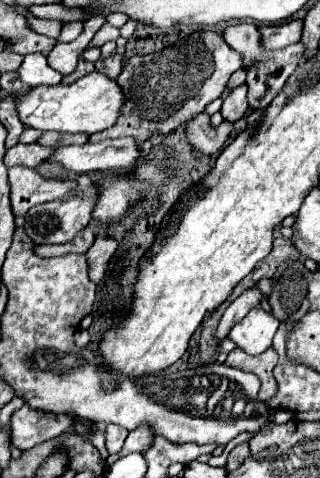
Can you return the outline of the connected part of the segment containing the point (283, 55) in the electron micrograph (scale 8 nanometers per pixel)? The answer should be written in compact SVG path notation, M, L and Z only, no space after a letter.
M238 22L234 26L228 26L222 36L224 36L226 44L232 50L236 50L242 56L242 60L244 60L244 68L248 72L248 80L246 80L246 86L248 86L248 106L252 110L264 110L274 100L274 96L280 92L280 88L286 84L288 76L300 64L302 54L304 54L304 44L296 42L296 44L280 48L280 50L266 50L262 46L260 30L252 22Z

